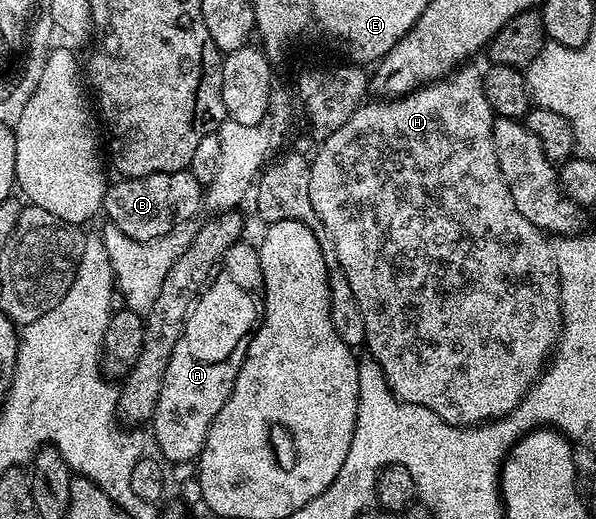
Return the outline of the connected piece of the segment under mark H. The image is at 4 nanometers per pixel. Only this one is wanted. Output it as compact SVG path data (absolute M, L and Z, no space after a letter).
M465 64L447 74L446 77L439 78L437 82L430 82L419 86L417 90L411 90L404 98L365 101L364 105L354 112L354 116L350 116L350 120L346 120L346 124L342 124L342 128L338 128L319 143L320 151L317 152L316 159L313 157L310 162L310 204L314 204L314 212L318 212L318 220L322 220L322 224L326 224L326 232L330 232L330 236L334 240L334 252L338 252L338 264L342 264L342 272L346 272L346 280L350 284L350 292L354 292L354 300L362 312L362 320L366 320L364 341L367 353L382 368L386 384L392 389L396 398L410 404L418 404L422 408L430 408L430 412L434 412L452 426L483 426L484 423L493 422L494 419L506 416L511 412L523 400L530 387L539 380L540 375L544 373L553 357L556 343L560 340L560 327L564 324L560 307L560 277L556 267L556 257L552 251L553 243L549 241L544 231L539 230L534 224L530 224L530 220L526 220L522 216L522 212L518 212L514 208L510 188L506 188L506 180L502 180L502 168L498 168L498 156L494 156L493 121L494 115L490 108L490 100L486 100L486 92L484 91L483 73L479 69L476 71L472 64Z

